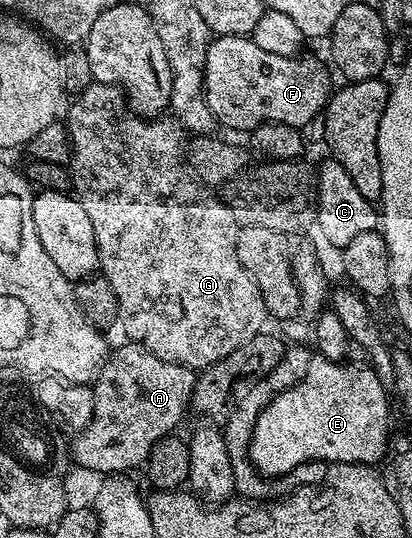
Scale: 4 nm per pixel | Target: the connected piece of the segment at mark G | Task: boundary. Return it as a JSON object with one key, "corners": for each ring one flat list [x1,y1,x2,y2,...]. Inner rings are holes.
{"corners":[[100,81,88,83,74,94,71,106,67,109,67,121,65,128,71,146,69,158,69,172,71,174,71,189,74,196,78,197,81,207,85,207,85,215,89,215,89,223,93,223,93,233,97,239,99,251,99,269,102,276,107,278,109,287,117,294,117,307,119,308,118,324,123,325,127,332,126,340,136,345,143,345,157,356,167,361,176,361,179,365,185,365,188,369,202,371,208,365,225,359,237,347,241,347,253,335,264,332,266,321,269,321,269,314,261,291,257,283,245,271,241,259,237,259,237,239,239,238,240,222,236,221,231,208,223,202,222,196,215,197,208,186,200,183,189,172,185,164,185,141,183,136,185,130,178,121,174,119,148,119,135,112,131,108,126,93,117,85,106,85]]}

